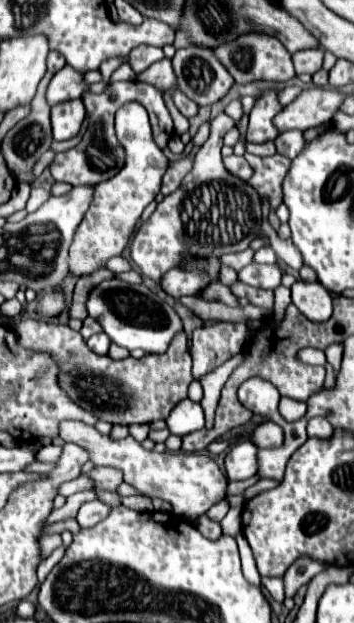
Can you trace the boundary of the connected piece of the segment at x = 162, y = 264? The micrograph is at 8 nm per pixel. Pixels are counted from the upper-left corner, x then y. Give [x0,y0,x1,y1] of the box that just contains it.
[131,113,263,281]

